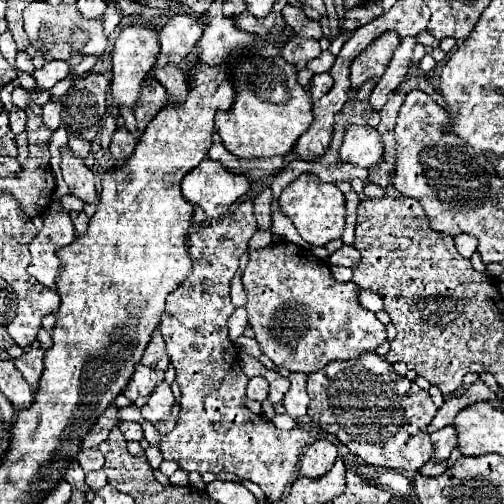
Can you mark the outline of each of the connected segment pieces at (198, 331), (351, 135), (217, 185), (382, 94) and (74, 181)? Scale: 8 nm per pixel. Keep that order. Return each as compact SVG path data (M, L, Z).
M246 199L232 213L224 215L218 221L212 221L210 225L200 227L196 233L188 237L188 253L192 257L194 271L188 277L188 281L180 285L180 289L168 295L166 309L158 325L166 343L166 353L176 371L176 383L180 385L180 391L182 391L182 397L180 397L182 409L180 409L176 427L172 433L162 435L160 451L164 459L176 461L178 467L188 473L190 471L196 471L200 475L206 471L236 473L240 479L248 479L260 485L262 491L266 493L266 499L270 503L276 503L282 497L286 485L292 481L292 475L296 473L304 445L310 443L310 437L302 427L294 427L292 431L276 429L272 421L264 421L262 415L256 415L246 407L248 377L240 367L238 347L228 337L228 317L234 311L234 305L230 303L230 281L238 271L238 259L246 251L248 239L258 231L252 207L254 207L254 199Z
M350 125L340 147L340 161L360 167L376 167L384 159L384 143L374 127Z
M204 159L182 179L182 195L204 209L208 219L222 217L228 207L250 189L244 175L230 173L222 163Z
M402 37L402 43L394 51L394 57L392 57L384 77L376 83L376 87L368 99L376 111L380 111L382 105L388 101L388 93L394 91L406 79L408 69L412 65L414 47L416 47L416 37Z
M68 147L62 149L62 177L72 195L84 203L96 203L94 173L82 163L82 159L74 157Z

